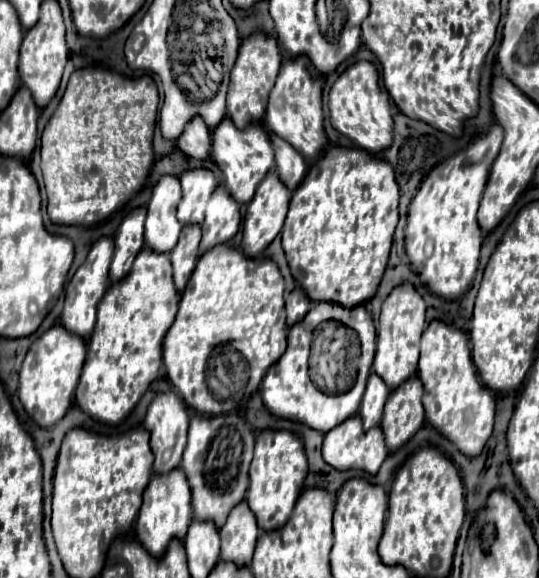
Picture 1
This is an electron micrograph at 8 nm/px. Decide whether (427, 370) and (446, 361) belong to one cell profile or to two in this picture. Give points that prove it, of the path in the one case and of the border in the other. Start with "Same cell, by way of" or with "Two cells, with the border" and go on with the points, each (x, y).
Same cell, by way of (436, 364)

